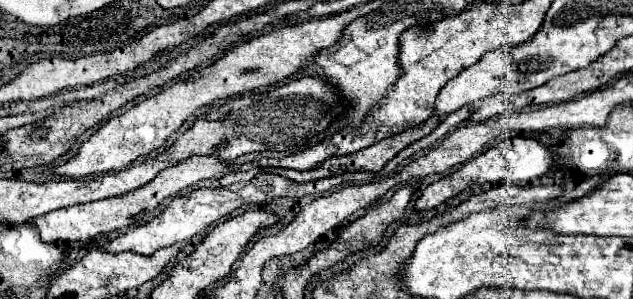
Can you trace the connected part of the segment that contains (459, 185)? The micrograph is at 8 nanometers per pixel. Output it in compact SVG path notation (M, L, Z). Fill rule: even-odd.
M511 137L511 139L505 139L501 141L499 145L487 149L485 153L473 157L469 163L465 163L459 171L443 177L441 181L437 183L431 183L423 193L421 197L417 199L415 203L415 209L417 211L427 211L427 209L433 209L437 205L441 205L445 199L457 195L459 191L463 191L465 187L469 187L471 183L473 185L483 185L487 181L511 181L511 183L527 183L529 179L533 177L539 177L543 173L549 171L553 159L551 159L551 153L547 147L543 147L541 143L537 143L535 139L525 139L525 137Z

